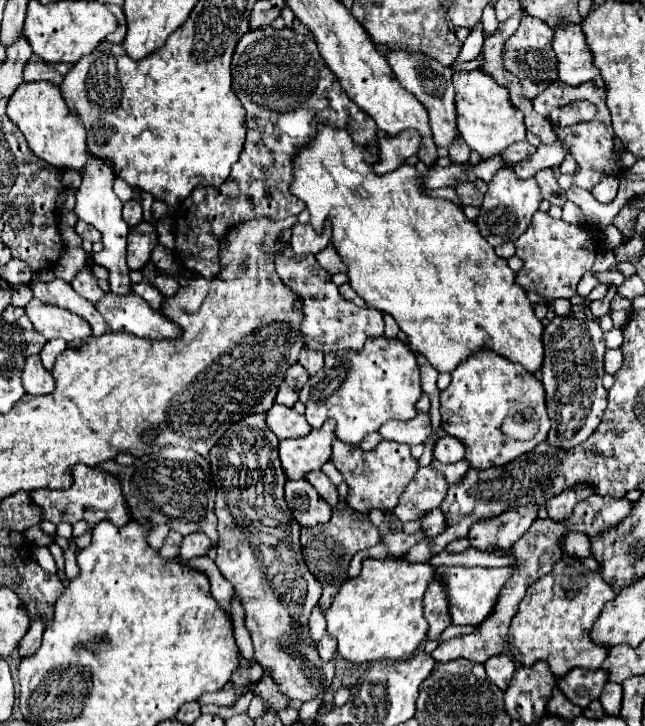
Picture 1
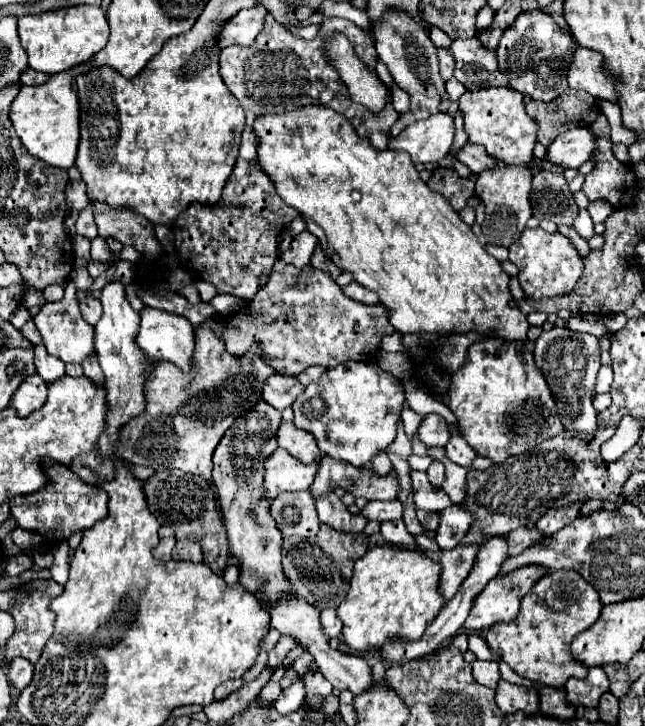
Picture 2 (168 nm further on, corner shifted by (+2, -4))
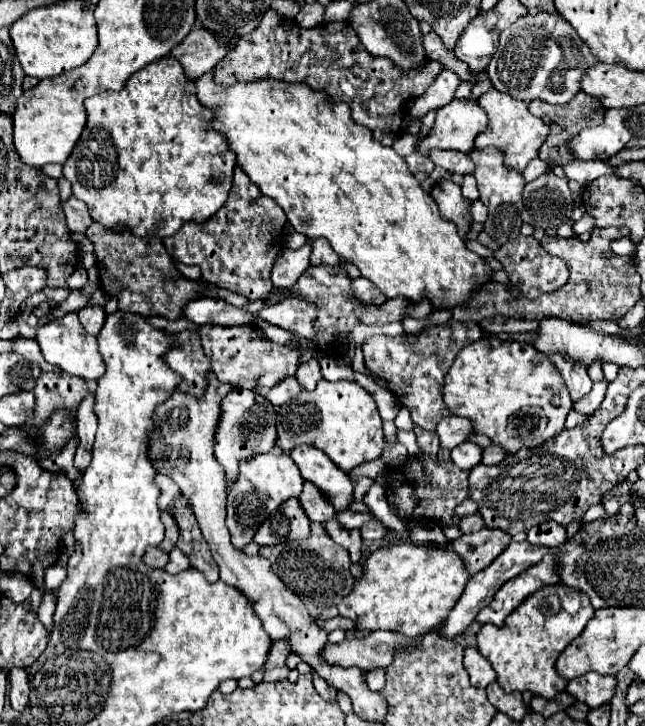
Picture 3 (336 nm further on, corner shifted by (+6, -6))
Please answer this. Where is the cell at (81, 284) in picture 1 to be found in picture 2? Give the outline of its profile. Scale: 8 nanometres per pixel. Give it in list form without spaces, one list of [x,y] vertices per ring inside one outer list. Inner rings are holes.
[[[80,299],[80,311],[82,311],[82,317],[86,323],[94,325],[98,323],[98,319],[102,317],[102,305],[98,299]]]

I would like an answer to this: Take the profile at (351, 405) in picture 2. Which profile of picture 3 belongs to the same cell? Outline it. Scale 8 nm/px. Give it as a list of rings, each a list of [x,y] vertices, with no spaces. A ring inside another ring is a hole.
[[[320,379],[314,391],[300,391],[298,397],[278,407],[276,447],[288,455],[302,443],[324,451],[346,473],[364,461],[380,457],[384,449],[382,419],[372,395],[364,391],[356,381],[330,383],[326,379]]]

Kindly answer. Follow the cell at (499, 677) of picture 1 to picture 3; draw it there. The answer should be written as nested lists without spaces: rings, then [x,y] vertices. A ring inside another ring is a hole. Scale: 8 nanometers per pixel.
[[[466,647],[464,649],[464,667],[466,667],[466,671],[468,671],[468,675],[470,675],[470,683],[474,685],[474,687],[486,687],[488,683],[492,683],[492,681],[496,681],[496,673],[494,673],[494,669],[488,665],[488,661],[480,655],[480,651],[478,649],[474,649],[474,647]]]

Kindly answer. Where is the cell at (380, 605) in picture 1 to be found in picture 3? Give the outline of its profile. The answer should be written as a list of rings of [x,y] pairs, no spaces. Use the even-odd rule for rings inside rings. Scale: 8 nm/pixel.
[[[390,543],[376,549],[364,563],[364,575],[356,579],[350,595],[338,603],[338,611],[358,623],[356,629],[388,629],[406,637],[434,631],[460,599],[470,573],[458,553],[436,545]]]

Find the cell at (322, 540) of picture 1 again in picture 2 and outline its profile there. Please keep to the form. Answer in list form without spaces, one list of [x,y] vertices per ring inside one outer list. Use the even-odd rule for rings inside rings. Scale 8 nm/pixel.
[[[322,525],[318,535],[314,535],[312,539],[306,537],[286,537],[284,545],[282,545],[282,565],[286,571],[286,577],[294,583],[296,595],[306,599],[310,605],[322,609],[330,609],[330,607],[338,607],[342,603],[342,599],[346,597],[346,591],[350,589],[350,579],[352,579],[352,567],[354,563],[368,551],[368,535],[364,531],[360,533],[352,533],[352,531],[338,531],[334,527],[326,527]]]

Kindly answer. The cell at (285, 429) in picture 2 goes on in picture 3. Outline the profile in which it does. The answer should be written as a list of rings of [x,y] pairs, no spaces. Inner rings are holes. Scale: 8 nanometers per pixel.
[[[302,445],[302,449],[294,449],[290,457],[298,465],[304,481],[314,483],[336,511],[350,507],[350,503],[354,501],[354,483],[348,473],[338,469],[338,465],[334,465],[330,457],[326,457],[326,453]]]

